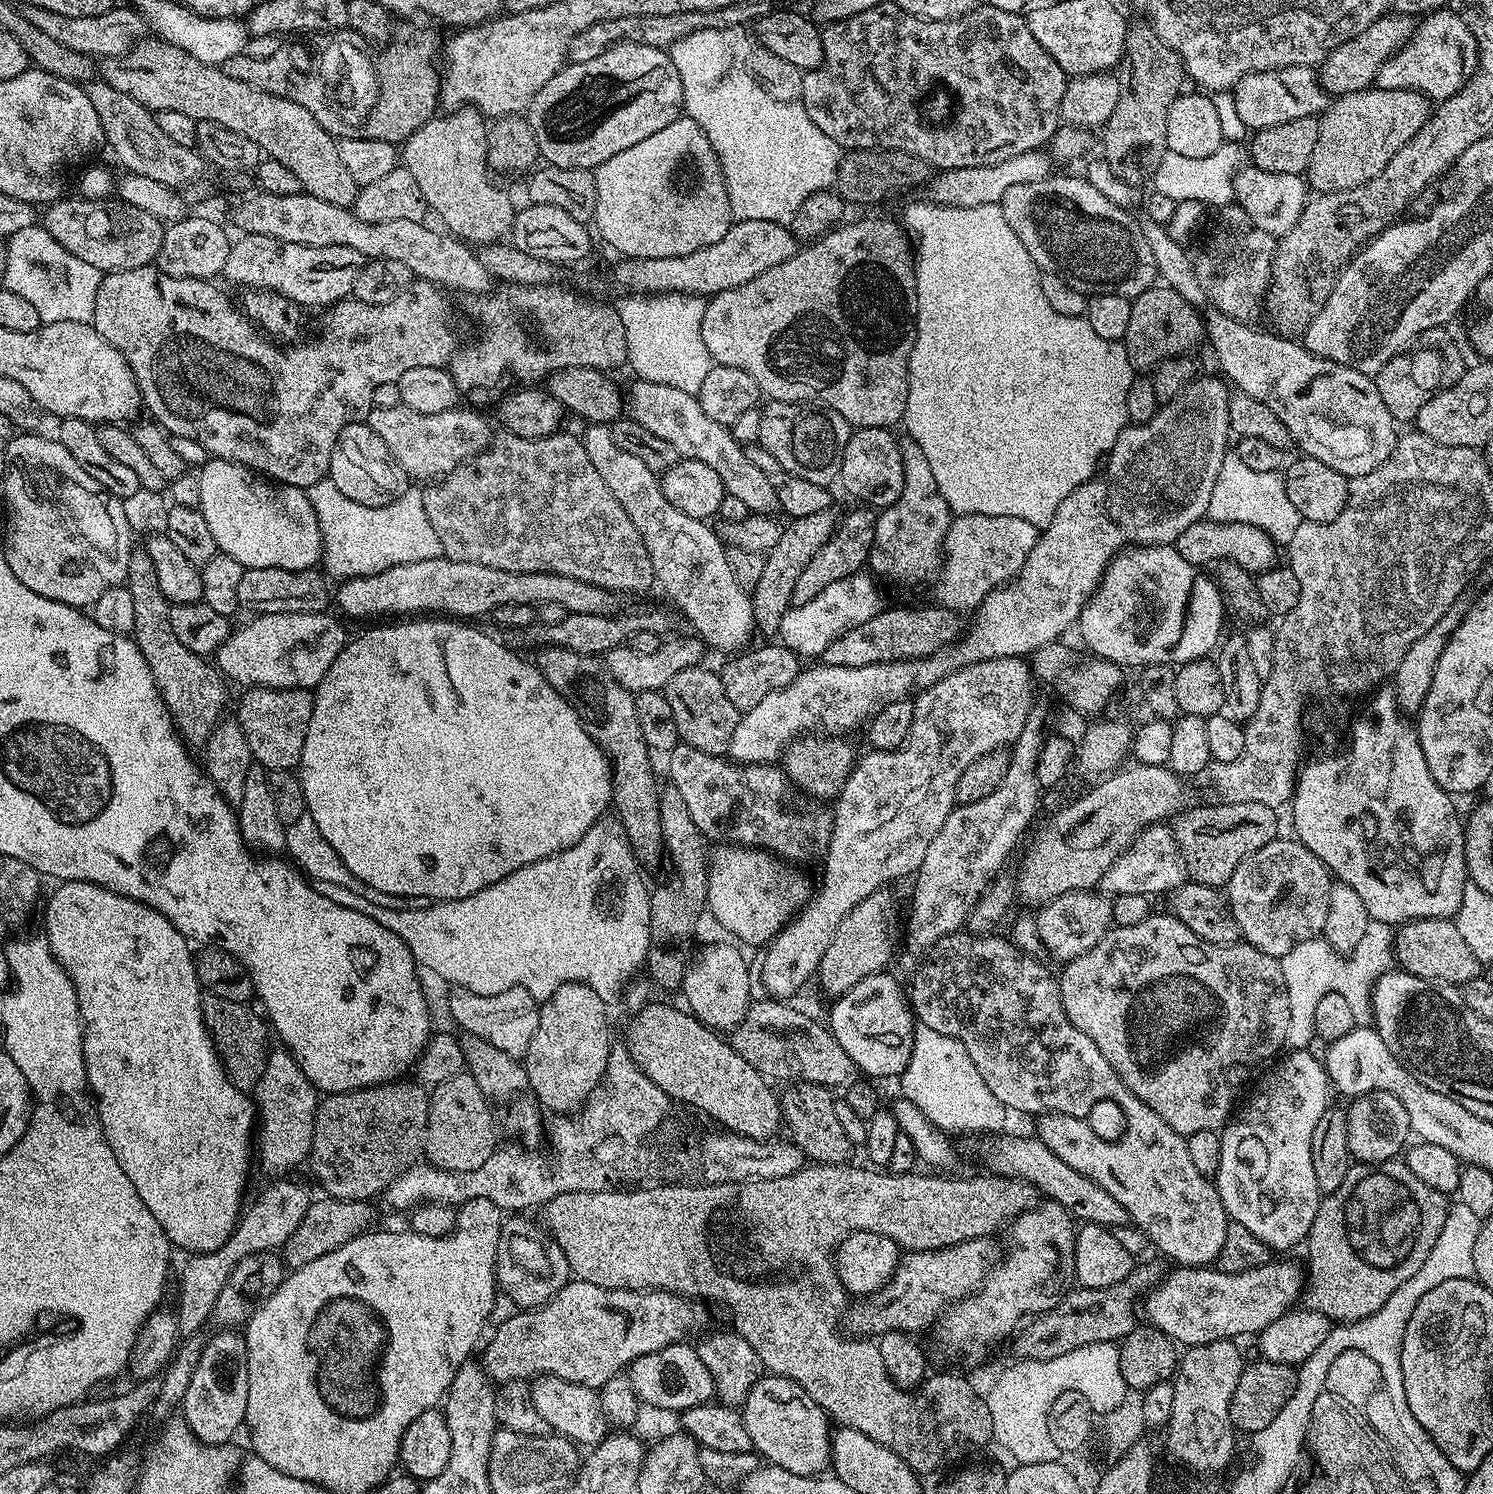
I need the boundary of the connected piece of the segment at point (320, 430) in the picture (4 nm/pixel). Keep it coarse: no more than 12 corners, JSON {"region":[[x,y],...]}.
{"region":[[100,277],[169,437],[305,490],[376,391],[458,351],[449,293],[340,300],[305,348],[212,280]]}

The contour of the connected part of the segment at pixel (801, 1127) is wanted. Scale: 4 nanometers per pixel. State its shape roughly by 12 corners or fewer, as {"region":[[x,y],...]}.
{"region":[[793,1083],[780,1096],[791,1139],[818,1164],[854,1152],[820,1084]]}

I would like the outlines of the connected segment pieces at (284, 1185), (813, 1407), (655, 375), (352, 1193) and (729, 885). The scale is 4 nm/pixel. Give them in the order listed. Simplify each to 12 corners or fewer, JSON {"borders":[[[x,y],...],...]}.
{"borders":[[[288,1179],[243,1209],[223,1248],[187,1257],[181,1337],[211,1321],[234,1266],[283,1247],[312,1198]],[[761,1376],[742,1411],[771,1467],[820,1476],[830,1417],[798,1382]],[[628,294],[618,304],[641,380],[695,394],[713,358],[705,297]],[[401,1078],[317,1103],[310,1165],[334,1200],[421,1159],[430,1092]],[[758,848],[711,853],[707,911],[767,945],[808,903],[808,880]]]}

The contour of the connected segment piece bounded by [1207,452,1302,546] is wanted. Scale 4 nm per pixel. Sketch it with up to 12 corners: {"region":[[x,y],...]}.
{"region":[[1224,456],[1207,517],[1286,546],[1302,523],[1277,472]]}

